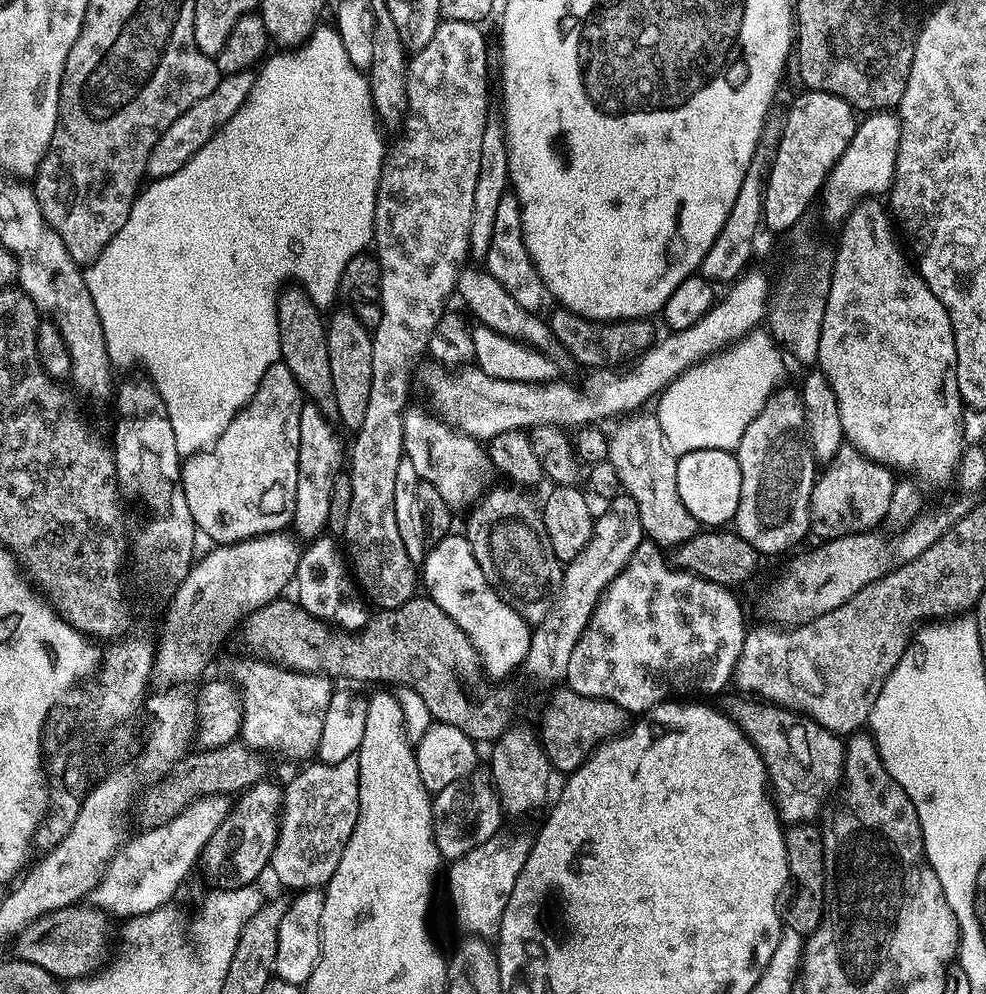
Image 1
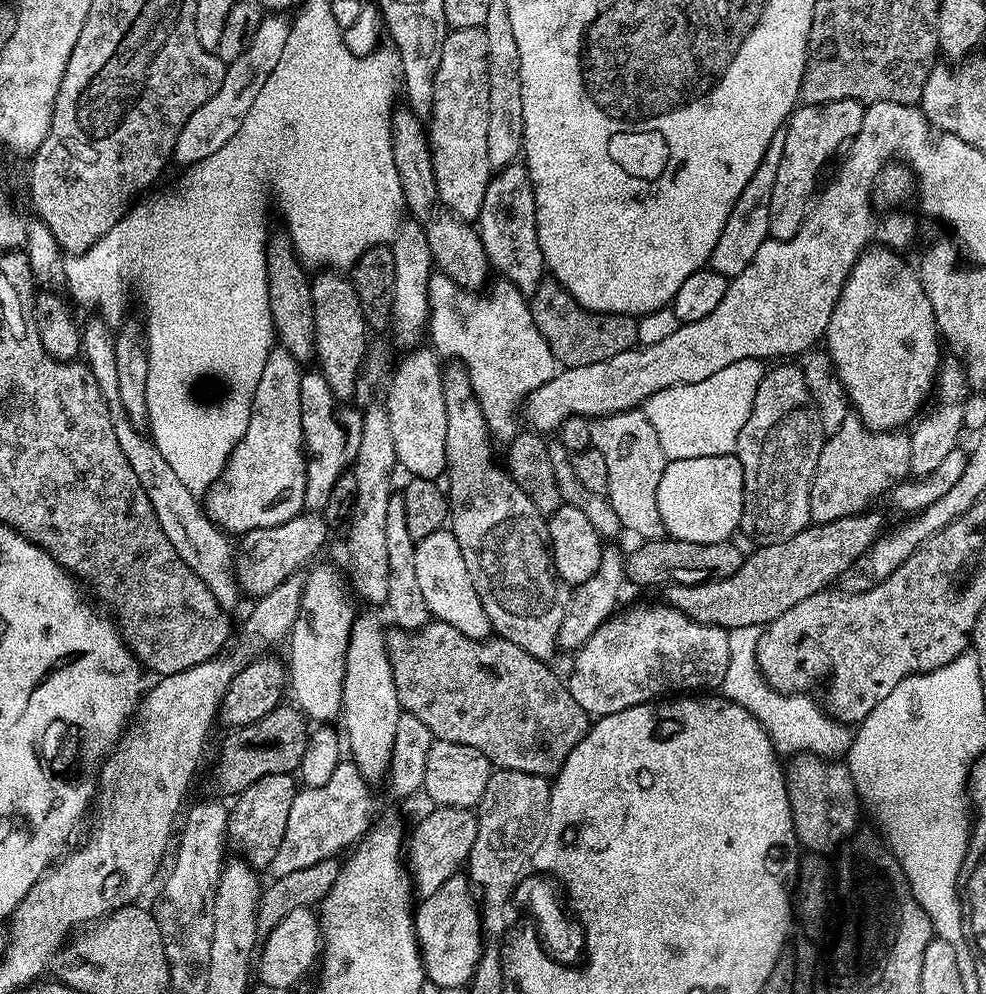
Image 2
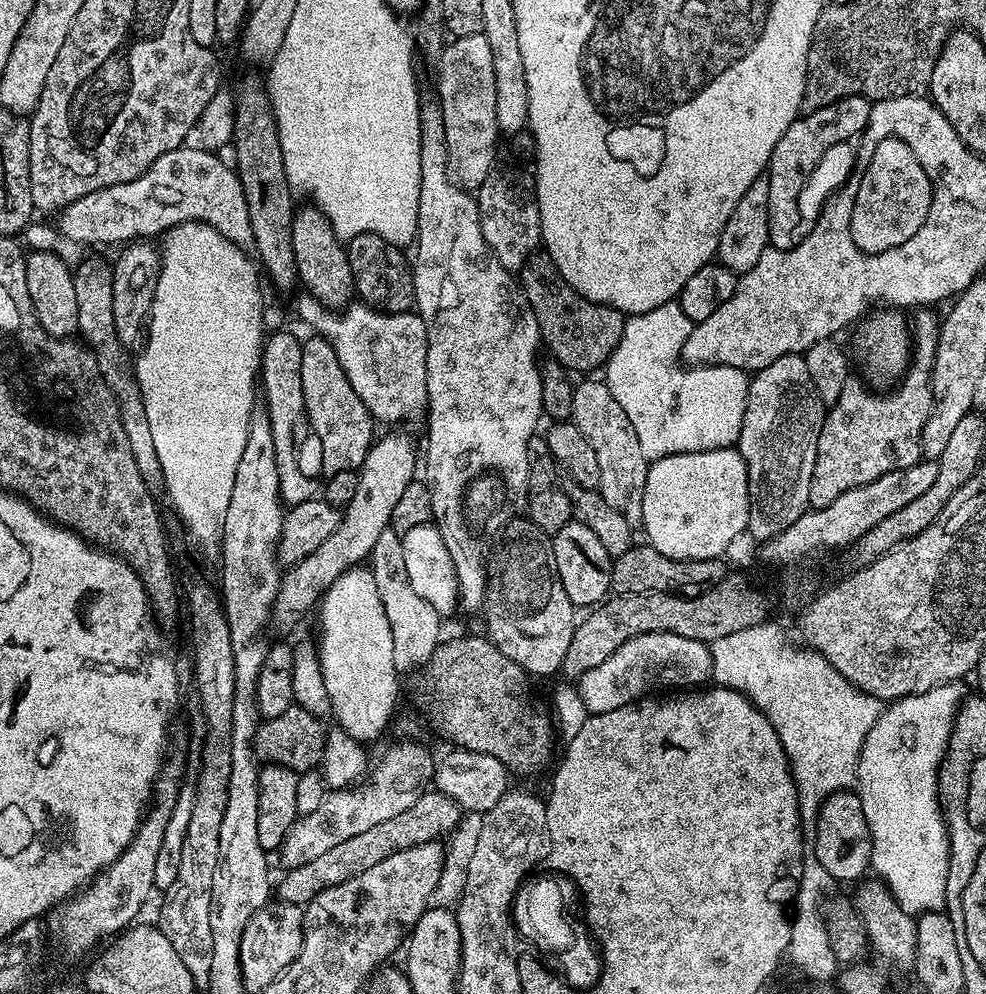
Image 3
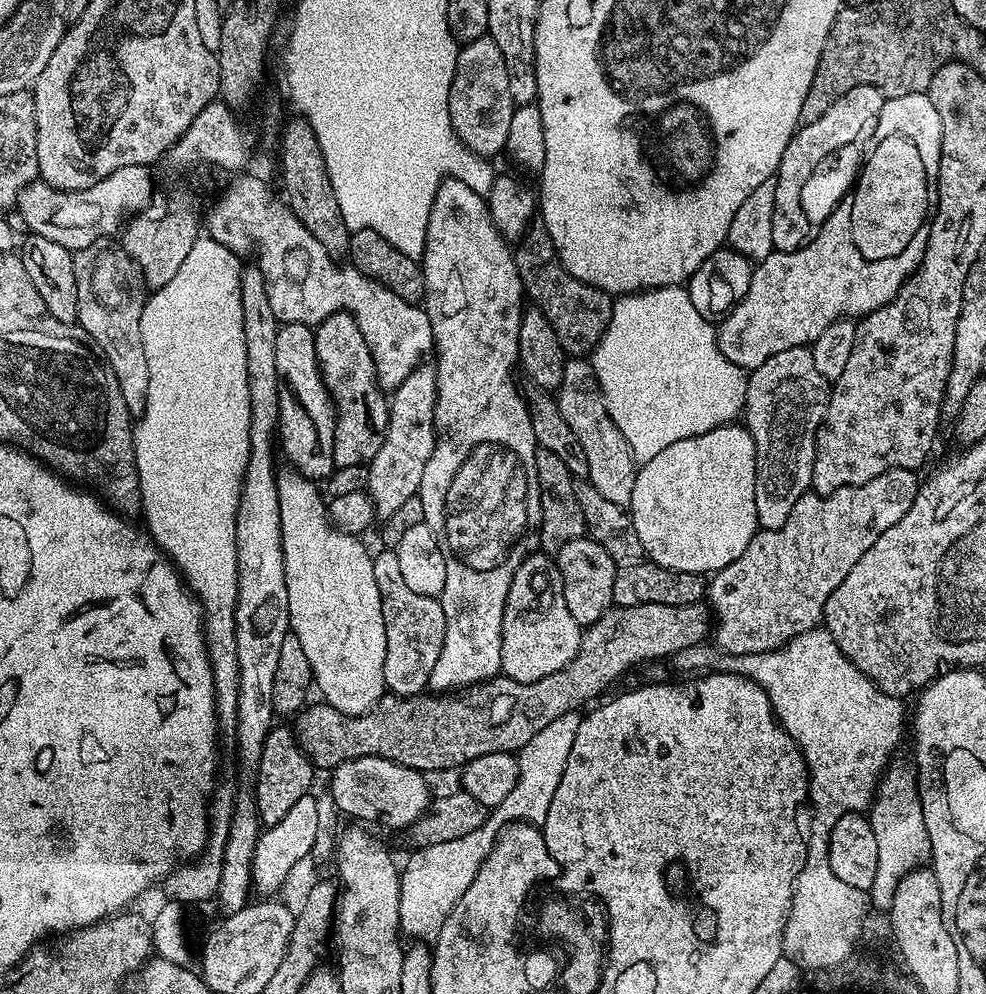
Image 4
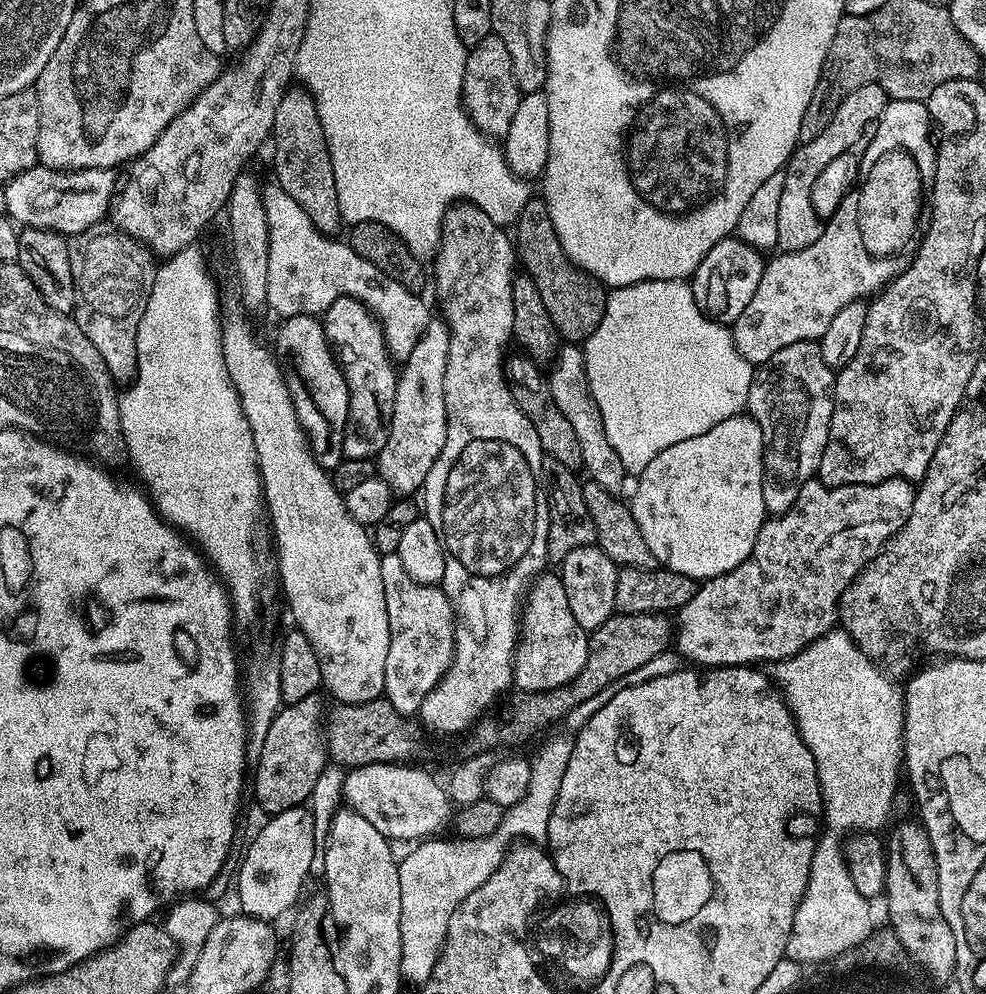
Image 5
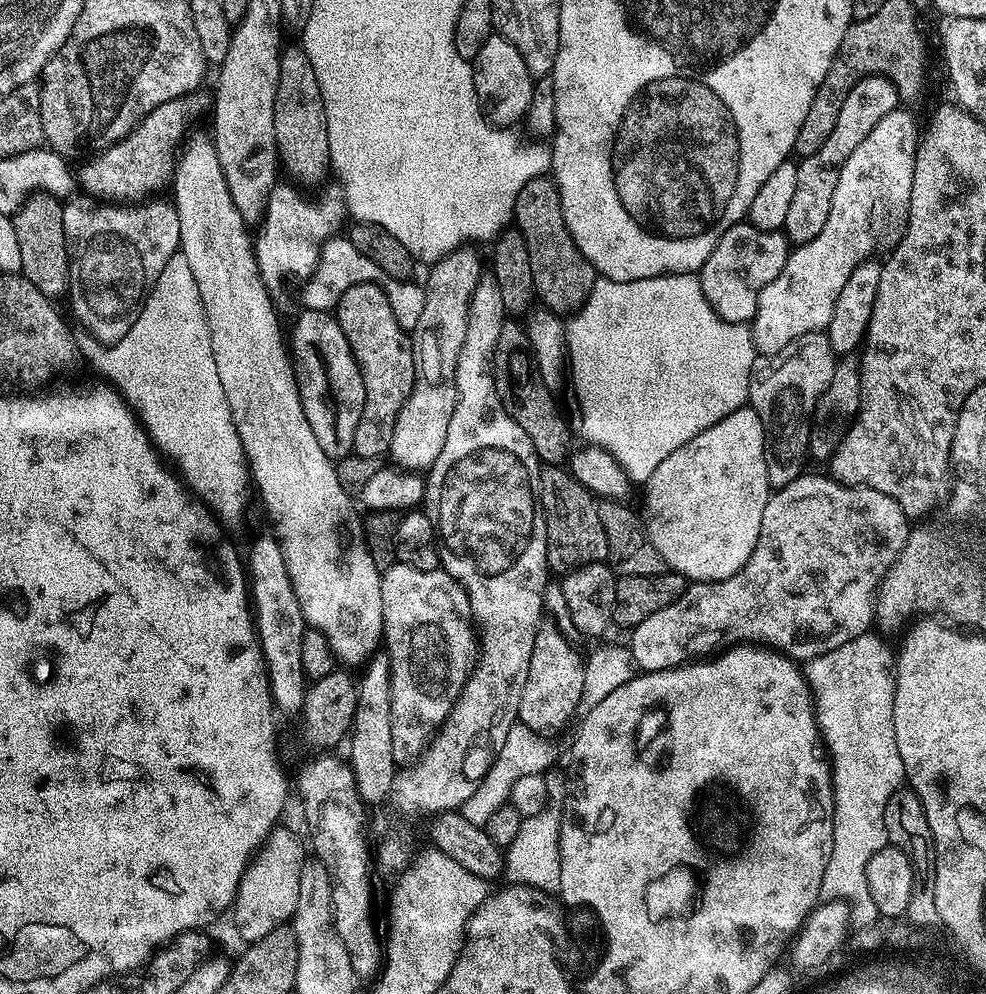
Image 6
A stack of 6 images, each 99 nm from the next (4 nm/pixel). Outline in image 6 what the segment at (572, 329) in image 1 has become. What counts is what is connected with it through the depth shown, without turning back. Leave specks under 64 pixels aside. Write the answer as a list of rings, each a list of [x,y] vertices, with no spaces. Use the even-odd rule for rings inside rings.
[[[543,175],[526,182],[526,186],[518,190],[518,198],[514,202],[512,215],[514,226],[520,231],[522,238],[526,238],[526,250],[530,250],[530,271],[534,274],[536,300],[561,318],[568,318],[579,312],[590,298],[590,290],[594,290],[594,282],[598,279],[598,273],[596,267],[582,254],[582,250],[578,250],[566,226],[566,218],[562,214],[562,198],[556,189],[555,179]]]

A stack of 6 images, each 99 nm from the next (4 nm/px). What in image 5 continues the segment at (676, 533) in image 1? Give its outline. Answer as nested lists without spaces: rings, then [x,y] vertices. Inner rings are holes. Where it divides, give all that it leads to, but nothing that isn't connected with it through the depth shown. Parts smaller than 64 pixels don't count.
[[[564,342],[555,349],[556,361],[552,369],[547,369],[546,379],[548,389],[562,415],[570,421],[574,434],[578,438],[580,447],[580,463],[583,471],[588,471],[587,479],[593,484],[602,486],[608,492],[619,493],[624,484],[626,473],[622,462],[610,446],[604,434],[602,420],[598,414],[598,406],[590,394],[590,386],[586,378],[586,366],[584,365],[584,350],[579,343]]]

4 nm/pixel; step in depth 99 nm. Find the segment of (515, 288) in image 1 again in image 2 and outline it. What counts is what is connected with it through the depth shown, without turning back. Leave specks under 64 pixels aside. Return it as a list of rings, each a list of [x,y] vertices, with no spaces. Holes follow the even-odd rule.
[[[513,162],[499,169],[486,186],[486,198],[482,198],[482,210],[478,217],[478,231],[482,246],[488,255],[489,265],[500,271],[519,292],[531,294],[546,279],[542,250],[538,246],[536,229],[536,203],[534,186],[523,163]]]

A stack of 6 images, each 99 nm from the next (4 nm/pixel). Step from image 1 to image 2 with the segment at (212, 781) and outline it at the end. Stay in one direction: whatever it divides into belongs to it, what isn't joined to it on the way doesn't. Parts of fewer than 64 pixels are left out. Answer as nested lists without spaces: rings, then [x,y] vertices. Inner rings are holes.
[[[281,706],[256,724],[248,724],[227,734],[229,736],[216,760],[216,784],[224,792],[239,794],[254,786],[258,778],[266,778],[266,774],[295,773],[302,762],[302,754],[306,754],[310,724],[300,708]]]

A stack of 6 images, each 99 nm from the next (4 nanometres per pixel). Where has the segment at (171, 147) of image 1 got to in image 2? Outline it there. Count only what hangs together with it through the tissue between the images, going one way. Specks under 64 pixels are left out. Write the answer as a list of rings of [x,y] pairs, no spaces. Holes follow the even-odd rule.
[[[280,14],[265,15],[258,30],[254,30],[254,38],[250,38],[246,50],[242,50],[242,54],[238,54],[238,58],[231,60],[225,67],[218,94],[206,98],[206,102],[202,102],[202,106],[198,106],[198,110],[194,110],[190,118],[186,118],[186,126],[182,126],[172,150],[172,160],[175,163],[191,166],[202,162],[210,158],[210,154],[222,150],[222,146],[226,146],[226,142],[230,142],[234,134],[238,134],[242,118],[246,118],[250,106],[254,106],[254,98],[258,98],[266,78],[270,78],[270,70],[274,70],[282,49],[286,47],[290,24],[284,19]]]

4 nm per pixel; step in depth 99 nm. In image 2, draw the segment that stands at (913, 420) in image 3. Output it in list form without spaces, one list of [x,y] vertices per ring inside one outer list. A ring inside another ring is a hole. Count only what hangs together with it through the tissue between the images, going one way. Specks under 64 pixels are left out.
[[[849,414],[838,426],[838,430],[827,433],[822,450],[818,454],[818,466],[810,482],[810,520],[813,524],[825,524],[854,516],[871,509],[879,496],[887,497],[895,484],[909,479],[910,476],[910,435],[904,430],[876,432],[867,428],[860,417]]]

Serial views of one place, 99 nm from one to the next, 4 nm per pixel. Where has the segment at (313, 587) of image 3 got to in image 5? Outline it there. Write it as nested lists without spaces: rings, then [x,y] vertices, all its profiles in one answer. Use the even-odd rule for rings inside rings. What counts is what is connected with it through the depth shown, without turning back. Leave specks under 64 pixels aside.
[[[440,318],[429,319],[426,330],[401,365],[394,394],[394,414],[390,422],[390,434],[386,446],[382,446],[378,457],[378,475],[397,493],[423,489],[430,466],[442,454],[442,446],[448,440],[448,411],[444,397],[446,358],[449,357],[449,330],[447,323]]]

